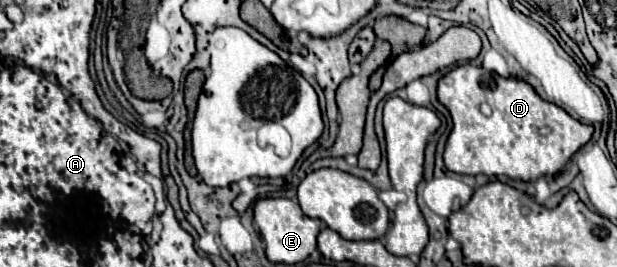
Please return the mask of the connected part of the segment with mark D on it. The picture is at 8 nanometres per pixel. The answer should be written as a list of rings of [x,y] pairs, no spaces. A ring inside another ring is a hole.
[[[471,63],[449,71],[439,81],[437,97],[453,117],[453,131],[443,159],[449,171],[463,175],[483,173],[487,177],[507,175],[511,179],[535,181],[541,175],[559,173],[593,135],[591,125],[583,125],[561,107],[543,101],[529,83],[515,77],[499,77]],[[481,103],[491,105],[493,113],[483,115]],[[541,127],[549,127],[549,133],[541,135]]]

